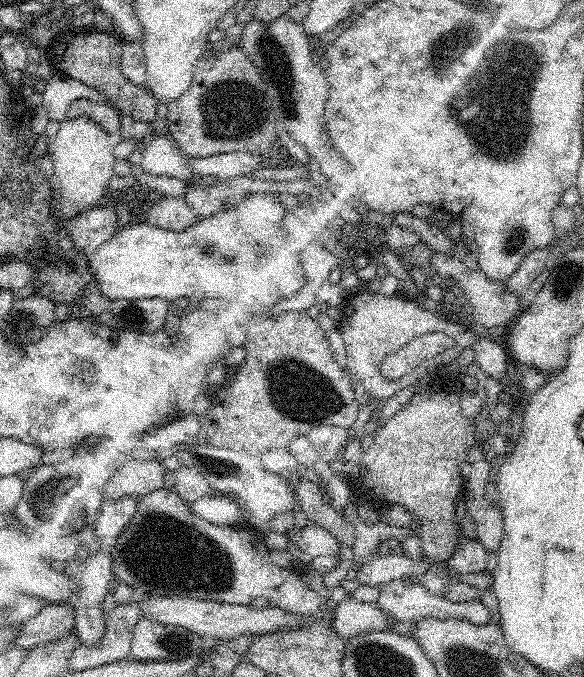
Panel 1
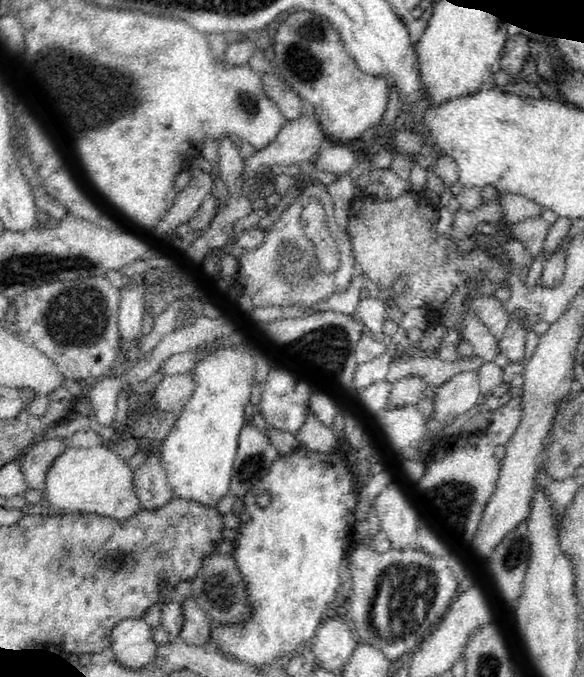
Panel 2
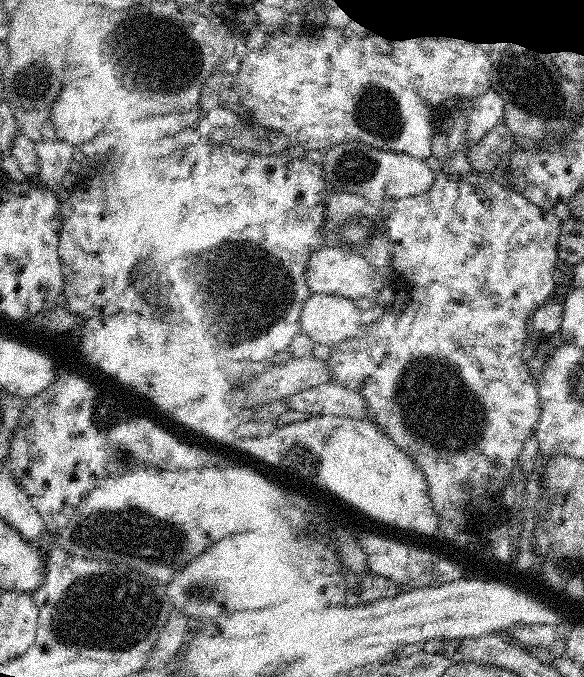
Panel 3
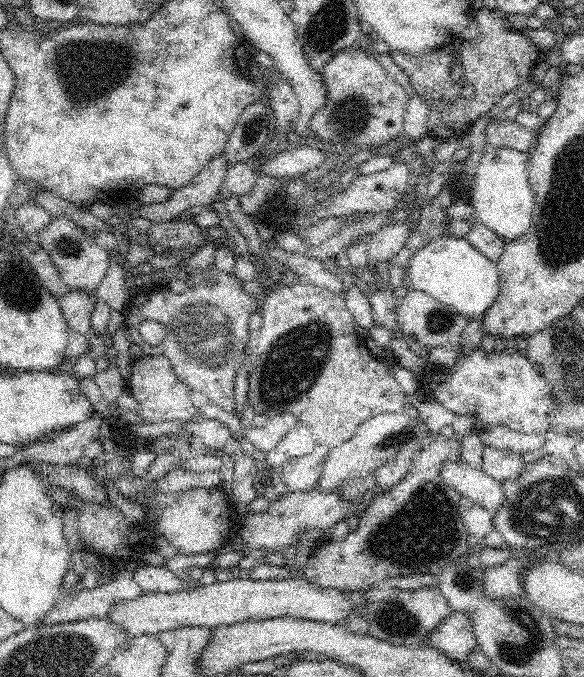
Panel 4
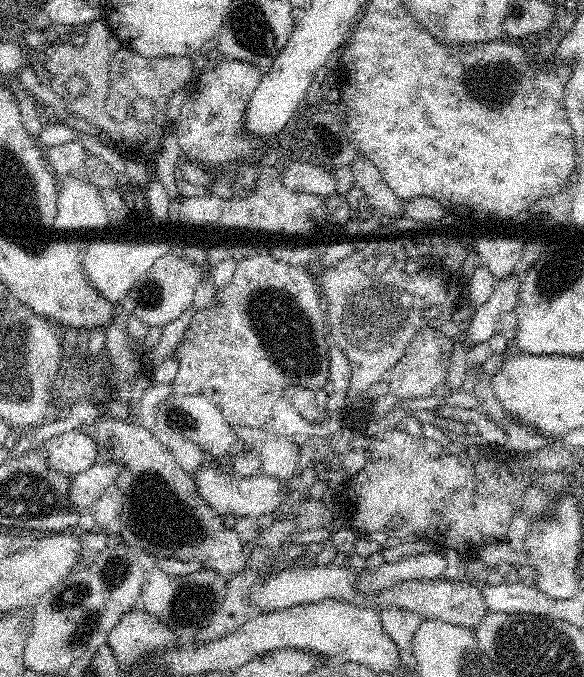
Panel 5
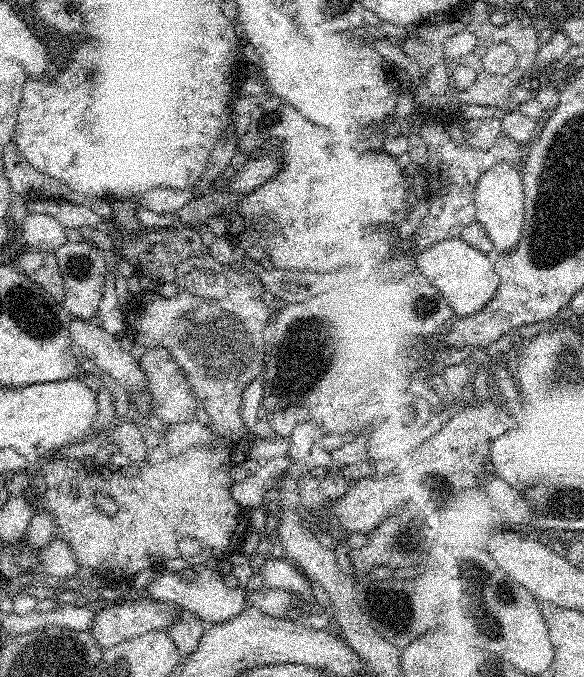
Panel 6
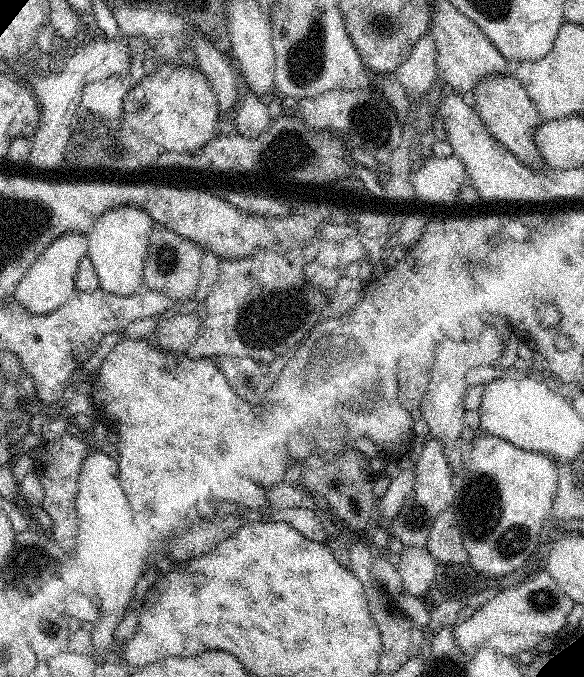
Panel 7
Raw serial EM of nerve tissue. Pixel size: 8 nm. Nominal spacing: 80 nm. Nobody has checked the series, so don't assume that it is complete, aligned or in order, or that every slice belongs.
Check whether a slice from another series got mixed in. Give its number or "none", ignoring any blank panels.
3

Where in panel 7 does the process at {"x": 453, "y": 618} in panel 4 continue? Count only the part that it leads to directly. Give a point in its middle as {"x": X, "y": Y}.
{"x": 385, "y": 21}

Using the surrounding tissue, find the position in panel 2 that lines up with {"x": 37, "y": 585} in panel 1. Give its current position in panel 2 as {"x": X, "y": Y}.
{"x": 475, "y": 624}

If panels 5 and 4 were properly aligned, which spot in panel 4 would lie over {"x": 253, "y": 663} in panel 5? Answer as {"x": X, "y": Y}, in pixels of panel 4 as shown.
{"x": 330, "y": 667}

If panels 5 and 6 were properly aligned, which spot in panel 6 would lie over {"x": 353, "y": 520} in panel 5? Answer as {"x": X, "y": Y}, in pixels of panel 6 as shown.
{"x": 232, "y": 546}

